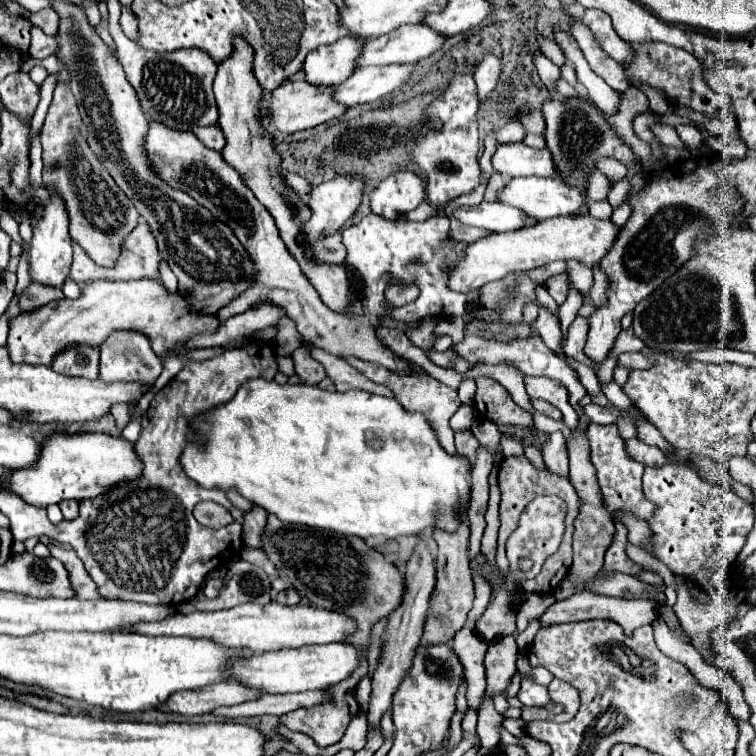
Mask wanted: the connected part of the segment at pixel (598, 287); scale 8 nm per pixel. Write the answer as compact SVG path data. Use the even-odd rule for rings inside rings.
M597 265L593 267L593 277L595 277L595 285L593 285L593 291L591 291L591 299L593 299L593 303L597 305L597 303L603 303L603 295L605 295L605 283L607 283L607 279L599 273L599 267L597 267Z

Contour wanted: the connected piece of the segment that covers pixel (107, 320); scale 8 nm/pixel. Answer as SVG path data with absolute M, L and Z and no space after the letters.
M93 281L83 287L81 299L51 301L31 313L21 311L11 321L7 349L15 363L51 365L53 357L69 345L99 345L115 329L135 329L151 339L151 347L159 357L165 357L165 353L185 343L185 339L213 333L218 326L215 315L191 313L181 293L169 293L159 281Z

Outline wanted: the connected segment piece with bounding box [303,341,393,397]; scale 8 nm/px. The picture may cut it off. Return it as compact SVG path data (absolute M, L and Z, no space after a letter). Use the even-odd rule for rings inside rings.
M303 341L303 347L311 353L311 357L315 361L319 361L325 367L325 373L335 383L337 391L343 393L343 391L349 391L349 389L363 389L363 391L371 391L371 393L377 393L377 395L393 397L389 387L373 383L371 379L361 375L357 369L353 369L345 359L337 359L335 355L329 355L327 351L317 351L317 347L309 347L309 343L305 343L305 341Z

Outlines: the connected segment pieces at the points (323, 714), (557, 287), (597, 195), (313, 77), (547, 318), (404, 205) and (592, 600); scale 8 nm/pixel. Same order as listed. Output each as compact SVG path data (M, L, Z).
M361 657L359 669L357 669L349 679L337 683L337 687L329 687L329 693L333 695L333 703L321 703L321 705L315 705L315 707L311 707L311 709L291 711L291 713L287 713L287 715L281 717L281 723L283 723L285 727L289 727L291 731L301 731L301 733L309 735L309 737L317 743L317 747L329 747L329 745L337 743L337 741L343 737L349 721L359 713L359 705L357 701L355 701L355 697L353 697L353 691L355 691L357 683L359 683L365 675L367 675L367 661Z
M555 275L555 277L549 277L547 283L545 283L549 295L555 299L557 305L561 305L563 299L565 299L565 287L563 287L563 283L567 283L567 275Z
M597 168L587 178L587 199L592 201L606 200L610 191L607 177Z
M347 35L333 45L311 51L303 65L305 79L313 85L343 83L357 69L357 55L361 55L363 45L365 39L353 39L353 35Z
M539 307L539 317L535 321L535 329L541 335L541 339L551 347L553 353L557 353L557 357L565 359L563 349L561 349L561 325L555 313L551 313L547 307Z
M397 171L371 193L371 211L387 219L397 219L401 213L415 209L423 199L425 181L413 171Z
M579 591L563 601L555 601L541 617L539 625L549 627L555 623L569 623L569 621L585 621L585 619L611 619L619 623L625 631L633 631L645 623L653 623L657 619L657 605L655 601L649 599L617 599L617 597L607 597L599 595L593 591Z

